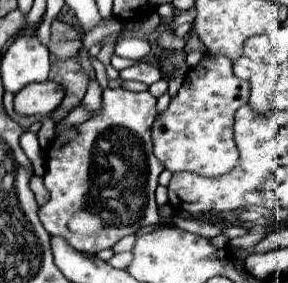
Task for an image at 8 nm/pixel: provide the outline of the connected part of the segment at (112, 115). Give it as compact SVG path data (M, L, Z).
M123 88L103 90L103 102L97 116L89 118L77 126L61 128L53 142L47 148L47 162L43 184L49 190L51 198L45 206L39 208L39 218L51 236L59 236L67 240L67 244L85 254L97 254L99 250L111 248L117 240L127 234L137 234L145 226L153 224L173 224L183 230L197 235L213 238L223 232L223 227L210 223L202 223L194 219L183 219L173 216L169 219L161 218L157 214L155 204L155 188L159 174L165 170L163 164L153 154L151 142L151 126L157 116L155 110L157 98L151 92L129 92Z

